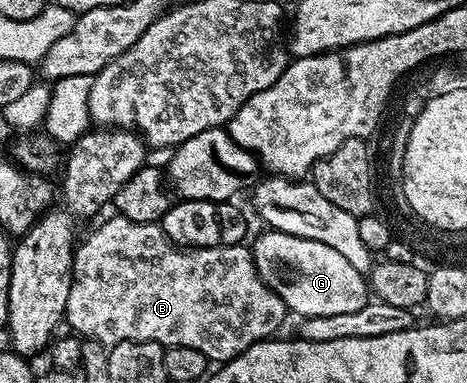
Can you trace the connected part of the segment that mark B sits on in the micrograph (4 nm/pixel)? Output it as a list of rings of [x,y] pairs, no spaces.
[[[114,214],[111,220],[106,220],[86,241],[79,243],[74,250],[74,273],[72,274],[72,286],[68,290],[68,306],[64,317],[65,323],[70,323],[69,331],[77,334],[82,340],[94,340],[97,344],[113,346],[120,342],[156,342],[163,348],[172,346],[192,346],[192,350],[200,350],[200,354],[206,356],[207,361],[225,362],[247,352],[253,344],[260,340],[269,340],[274,332],[288,317],[288,310],[284,302],[267,284],[262,281],[260,274],[254,265],[253,251],[245,243],[232,246],[220,246],[219,248],[179,248],[164,234],[161,223],[145,224],[144,222],[132,222],[128,218]]]

